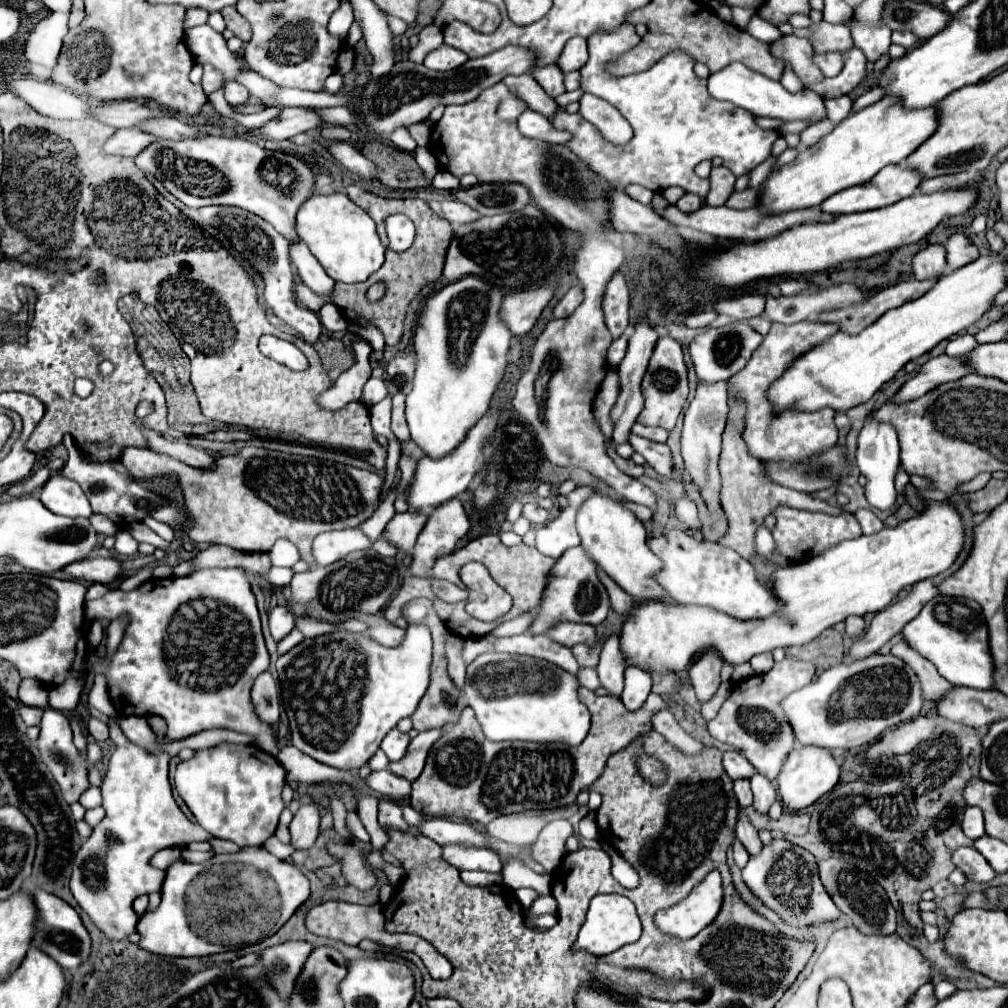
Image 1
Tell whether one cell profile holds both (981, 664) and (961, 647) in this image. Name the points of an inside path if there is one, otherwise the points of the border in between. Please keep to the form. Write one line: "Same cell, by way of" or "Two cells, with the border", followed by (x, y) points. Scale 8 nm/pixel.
Same cell, by way of (973, 653)

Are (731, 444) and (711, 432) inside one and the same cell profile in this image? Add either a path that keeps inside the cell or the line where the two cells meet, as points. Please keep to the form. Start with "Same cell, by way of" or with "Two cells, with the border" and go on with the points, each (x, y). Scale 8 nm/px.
Two cells, with the border (719, 498), (719, 494), (721, 491), (719, 458), (721, 455), (722, 437), (727, 425), (730, 395)

